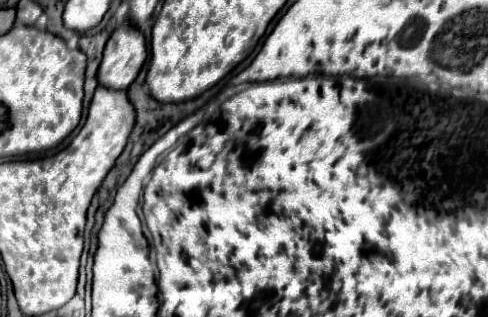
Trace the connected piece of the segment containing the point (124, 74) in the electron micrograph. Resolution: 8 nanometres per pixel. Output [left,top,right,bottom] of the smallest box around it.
[98,18,146,90]

